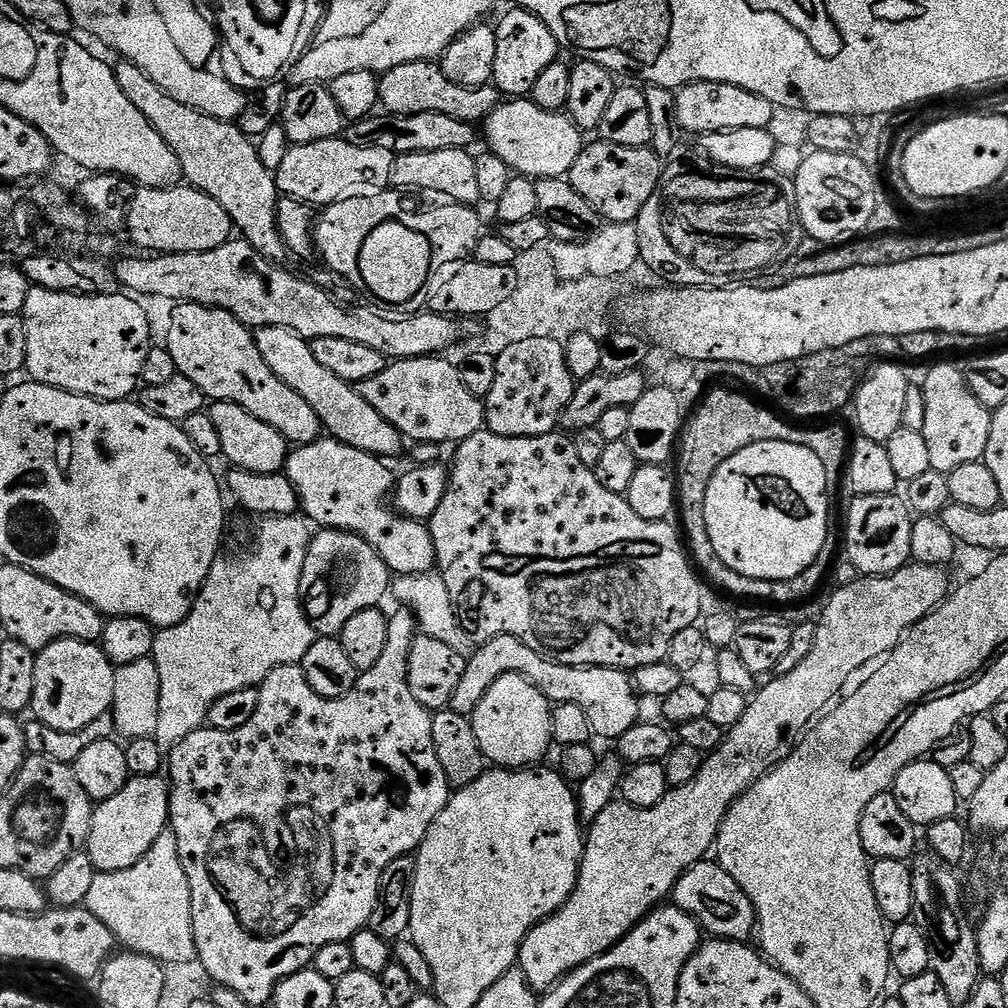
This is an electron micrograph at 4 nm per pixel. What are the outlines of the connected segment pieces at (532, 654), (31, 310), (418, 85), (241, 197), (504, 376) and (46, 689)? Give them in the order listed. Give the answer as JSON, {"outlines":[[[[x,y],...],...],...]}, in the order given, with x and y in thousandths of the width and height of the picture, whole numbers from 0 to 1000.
{"outlines":[[[[509,631],[486,633],[486,637],[475,640],[469,651],[462,654],[462,665],[458,665],[458,673],[450,684],[447,705],[467,711],[469,704],[482,692],[482,685],[498,673],[498,669],[514,669],[528,676],[534,685],[549,699],[568,698],[575,701],[581,708],[587,721],[588,731],[596,730],[599,734],[614,735],[621,724],[636,717],[636,691],[633,689],[628,672],[617,663],[598,663],[597,661],[562,661],[558,657],[550,657],[534,645],[526,645],[522,637]]],[[[32,285],[30,292],[26,292],[26,304],[22,311],[24,326],[26,327],[26,369],[35,380],[45,381],[46,383],[54,383],[58,387],[65,387],[72,389],[78,393],[88,393],[94,397],[125,397],[128,396],[140,384],[141,378],[141,359],[145,359],[145,351],[147,346],[152,344],[152,337],[149,329],[149,323],[145,317],[145,313],[141,310],[141,305],[137,304],[137,300],[131,300],[129,296],[122,292],[113,294],[102,294],[96,292],[88,292],[89,294],[78,294],[78,289],[62,289],[44,287],[40,285]]],[[[416,60],[403,62],[399,65],[391,65],[391,69],[377,75],[376,106],[390,115],[403,113],[446,113],[446,117],[454,117],[454,121],[475,124],[494,104],[498,102],[498,93],[487,82],[473,87],[454,85],[446,81],[442,73],[438,73],[436,63]]],[[[119,62],[119,64],[114,64],[113,70],[121,93],[125,93],[137,109],[141,109],[149,125],[153,125],[169,149],[173,149],[179,162],[180,176],[189,186],[212,196],[212,200],[228,212],[233,229],[252,244],[260,256],[281,259],[281,254],[284,254],[282,236],[274,223],[274,176],[271,168],[258,160],[258,151],[250,144],[253,143],[251,136],[244,134],[237,122],[217,119],[188,105],[181,105],[181,101],[169,97],[169,93],[165,93],[165,89],[149,77],[149,73],[137,69],[137,65]]],[[[522,335],[522,339],[510,339],[510,343],[502,343],[502,347],[492,354],[492,372],[486,391],[478,394],[483,428],[498,435],[526,435],[553,428],[557,424],[556,416],[562,403],[565,403],[565,395],[569,395],[572,380],[571,374],[565,371],[565,363],[562,363],[562,351],[557,338]]],[[[59,635],[36,648],[34,688],[31,709],[54,720],[54,724],[81,724],[93,712],[111,705],[113,669],[116,660],[109,657],[98,638],[90,635]]]]}

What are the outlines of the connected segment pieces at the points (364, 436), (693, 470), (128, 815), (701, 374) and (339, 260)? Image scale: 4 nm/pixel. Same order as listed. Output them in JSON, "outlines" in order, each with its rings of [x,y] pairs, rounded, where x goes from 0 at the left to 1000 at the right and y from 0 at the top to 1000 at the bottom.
{"outlines":[[[[256,325],[252,329],[256,351],[264,355],[264,363],[292,387],[292,391],[297,393],[312,406],[312,411],[315,411],[318,426],[328,436],[339,438],[343,442],[351,442],[351,446],[359,446],[368,452],[386,454],[393,452],[403,441],[402,434],[397,432],[363,395],[359,395],[356,384],[345,381],[335,371],[323,367],[323,363],[315,360],[315,355],[312,355],[312,347],[307,338],[299,335],[295,329],[287,325]]],[[[710,385],[691,403],[690,410],[684,417],[682,414],[677,425],[677,432],[673,437],[673,451],[669,456],[673,512],[675,508],[676,516],[674,519],[677,521],[677,528],[681,533],[681,544],[689,563],[699,572],[702,570],[716,586],[723,587],[726,591],[739,591],[742,595],[763,595],[766,599],[790,599],[793,595],[804,594],[813,585],[813,578],[816,577],[817,570],[825,560],[825,551],[829,548],[828,539],[817,540],[807,560],[799,567],[783,575],[740,573],[724,565],[724,562],[720,562],[720,558],[716,558],[716,554],[708,550],[708,538],[704,538],[704,530],[700,526],[700,510],[698,509],[700,486],[704,482],[704,474],[710,469],[712,462],[720,458],[720,454],[728,454],[728,450],[732,450],[732,446],[740,446],[740,442],[771,437],[772,438],[788,438],[792,442],[800,442],[808,446],[815,462],[819,462],[819,482],[822,489],[829,490],[829,487],[832,489],[835,484],[837,461],[843,447],[843,432],[841,433],[840,427],[833,421],[821,421],[818,425],[793,425],[790,422],[793,420],[783,419],[765,404],[757,400],[749,401],[745,397],[747,394],[742,393],[737,393],[734,389],[725,389],[722,385]]],[[[162,769],[132,770],[113,792],[98,795],[91,803],[85,844],[96,865],[129,863],[157,835],[157,827],[168,820],[169,779]]],[[[832,345],[815,347],[810,353],[797,353],[784,359],[772,359],[768,367],[715,357],[691,357],[689,363],[691,378],[710,377],[713,373],[727,373],[728,376],[743,381],[747,385],[745,386],[747,390],[755,389],[759,393],[757,396],[763,402],[769,403],[775,410],[786,415],[821,413],[832,405],[840,406],[855,376],[854,370],[849,370],[850,358],[844,357]]],[[[386,188],[374,194],[360,194],[335,198],[320,207],[321,212],[312,222],[312,246],[319,257],[325,258],[325,266],[334,270],[342,279],[349,274],[349,260],[353,260],[353,248],[357,246],[361,234],[377,220],[381,224],[399,224],[411,222],[421,224],[423,243],[433,242],[464,242],[470,244],[476,239],[476,214],[471,205],[454,202],[451,200],[437,200],[434,206],[425,206],[422,210],[408,210],[397,203],[397,198],[392,189]]]]}

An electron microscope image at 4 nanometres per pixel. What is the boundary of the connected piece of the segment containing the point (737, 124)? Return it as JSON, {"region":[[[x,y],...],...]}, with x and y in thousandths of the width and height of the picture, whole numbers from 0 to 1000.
{"region":[[[712,81],[678,83],[676,87],[670,88],[670,93],[673,121],[680,132],[697,133],[741,127],[761,127],[768,106],[763,99],[744,89],[736,89],[727,83]]]}

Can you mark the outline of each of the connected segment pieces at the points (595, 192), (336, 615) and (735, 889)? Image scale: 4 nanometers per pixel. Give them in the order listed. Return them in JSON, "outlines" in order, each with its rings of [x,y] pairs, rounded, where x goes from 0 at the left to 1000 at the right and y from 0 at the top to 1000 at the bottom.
{"outlines":[[[[597,138],[580,142],[573,161],[563,173],[563,180],[589,206],[596,219],[604,222],[625,222],[635,215],[637,204],[655,186],[657,156],[646,146],[613,145]]],[[[322,524],[314,527],[306,540],[306,549],[304,550],[304,562],[300,562],[300,577],[298,578],[298,597],[302,600],[302,609],[306,616],[310,618],[310,624],[313,626],[314,632],[328,631],[336,632],[337,626],[355,609],[364,603],[372,603],[378,597],[377,594],[387,587],[387,568],[383,558],[357,532],[352,532],[350,528],[340,528],[330,524]]],[[[709,852],[693,853],[685,863],[681,863],[671,876],[665,893],[670,900],[688,909],[703,930],[742,935],[751,924],[750,900],[736,879],[732,879],[732,875],[728,875],[728,871],[724,871],[724,867],[720,867]]]]}

